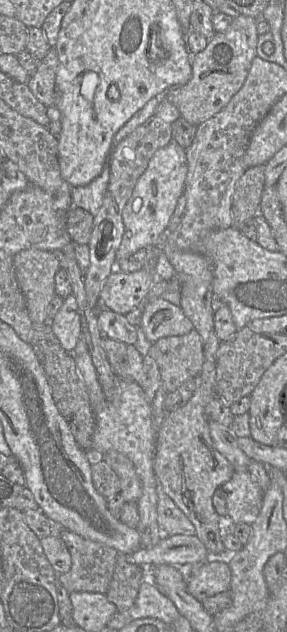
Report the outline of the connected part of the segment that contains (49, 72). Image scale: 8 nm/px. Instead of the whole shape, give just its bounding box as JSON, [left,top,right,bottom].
[27,47,58,107]

